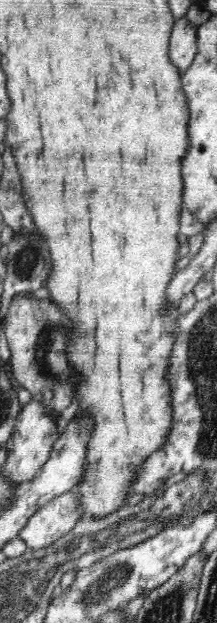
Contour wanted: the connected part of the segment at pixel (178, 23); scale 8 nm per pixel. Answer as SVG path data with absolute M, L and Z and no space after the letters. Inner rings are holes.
M186 17L175 21L170 39L170 60L176 70L183 74L194 62L197 53L197 28Z

